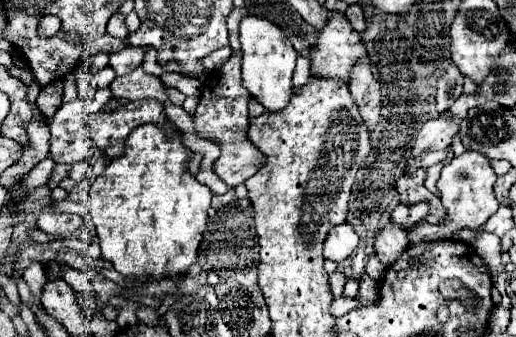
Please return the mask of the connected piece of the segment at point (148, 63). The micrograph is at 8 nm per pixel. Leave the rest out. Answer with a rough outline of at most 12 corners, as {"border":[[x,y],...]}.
{"border":[[145,46],[143,70],[153,76],[161,76],[163,68],[157,64],[157,52]]}

